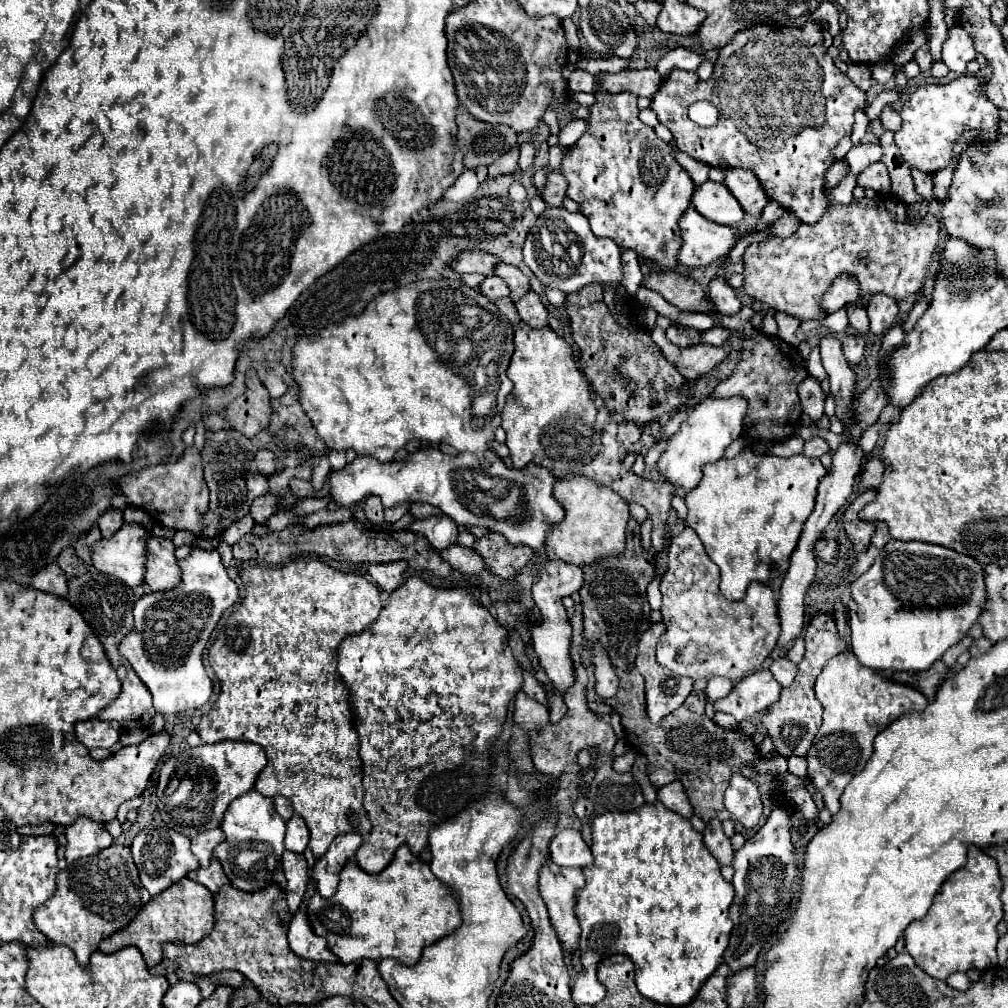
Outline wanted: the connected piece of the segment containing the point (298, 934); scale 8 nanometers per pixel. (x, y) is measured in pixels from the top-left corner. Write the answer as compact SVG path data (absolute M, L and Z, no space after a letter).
M315 882L309 884L305 904L301 906L301 910L291 920L289 946L299 958L305 958L305 960L311 960L311 962L339 962L339 958L335 958L335 954L331 954L331 950L327 950L325 938L315 936L309 922L307 922L305 906L307 906L307 902L313 894L315 894Z

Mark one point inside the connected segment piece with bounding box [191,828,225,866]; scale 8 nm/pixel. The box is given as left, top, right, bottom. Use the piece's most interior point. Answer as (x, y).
(202, 845)

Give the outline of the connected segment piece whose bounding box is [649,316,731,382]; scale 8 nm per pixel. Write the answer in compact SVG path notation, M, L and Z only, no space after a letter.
M657 316L655 328L649 332L651 338L655 340L657 346L661 346L661 352L665 354L667 360L675 362L677 370L683 372L683 376L691 382L691 378L699 378L709 374L717 364L721 364L729 352L731 352L731 344L729 340L723 342L721 346L713 346L713 344L699 344L699 346L691 346L691 348L679 348L675 344L671 344L665 338L665 330L669 328L671 320Z

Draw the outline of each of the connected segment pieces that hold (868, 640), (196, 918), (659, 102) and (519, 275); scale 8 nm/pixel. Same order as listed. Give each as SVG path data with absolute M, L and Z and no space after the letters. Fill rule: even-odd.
M891 540L873 566L851 584L849 628L851 650L861 666L873 670L927 670L977 622L985 600L983 566L945 546Z
M183 878L159 896L153 896L147 906L135 916L131 926L125 926L125 930L119 930L119 934L111 934L111 938L105 938L99 942L99 950L103 954L113 954L125 946L135 946L143 958L147 968L153 968L163 958L163 944L197 944L201 938L205 938L213 928L213 894L199 886L197 882Z
M807 22L801 28L757 25L743 30L719 50L715 70L707 82L699 80L695 72L673 70L671 76L663 80L651 104L651 110L655 110L659 122L671 130L681 152L713 168L745 168L755 172L767 198L779 202L805 224L815 224L825 214L829 204L823 194L823 184L825 172L833 164L829 152L843 136L851 136L855 110L867 108L865 92L861 92L827 54L823 32L821 22ZM697 100L707 100L719 110L719 122L715 126L701 128L689 120L687 108Z
M499 262L499 266L495 266L495 276L499 276L501 280L505 280L509 284L513 300L519 300L523 294L529 292L529 278L511 264Z

